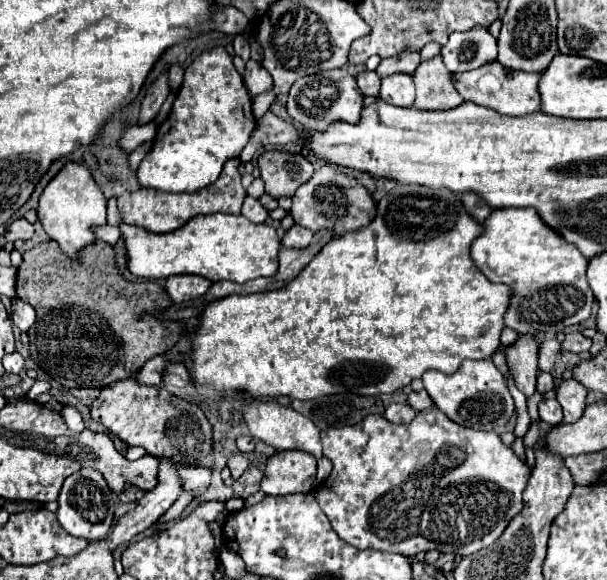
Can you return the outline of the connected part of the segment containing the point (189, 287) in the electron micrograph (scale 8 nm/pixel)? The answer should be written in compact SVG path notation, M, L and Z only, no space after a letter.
M172 275L166 279L166 291L174 303L202 297L210 289L210 281L200 275Z

